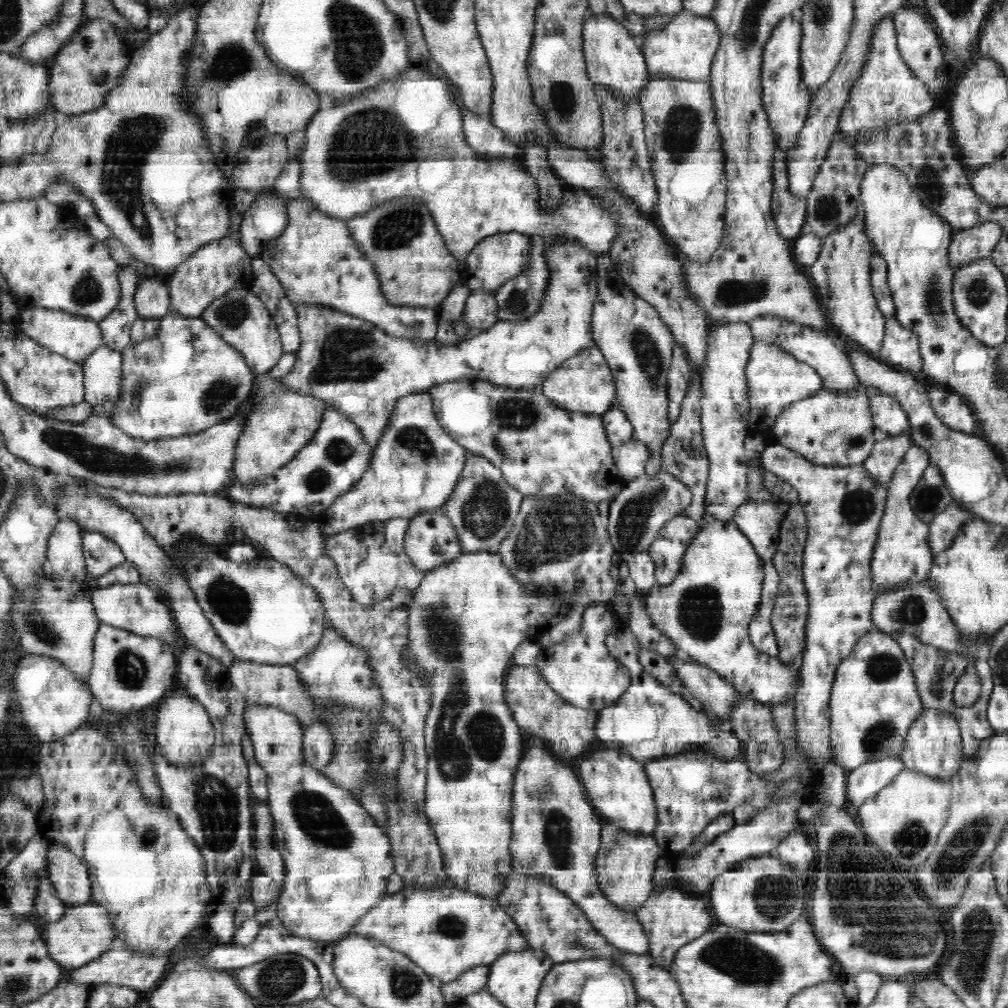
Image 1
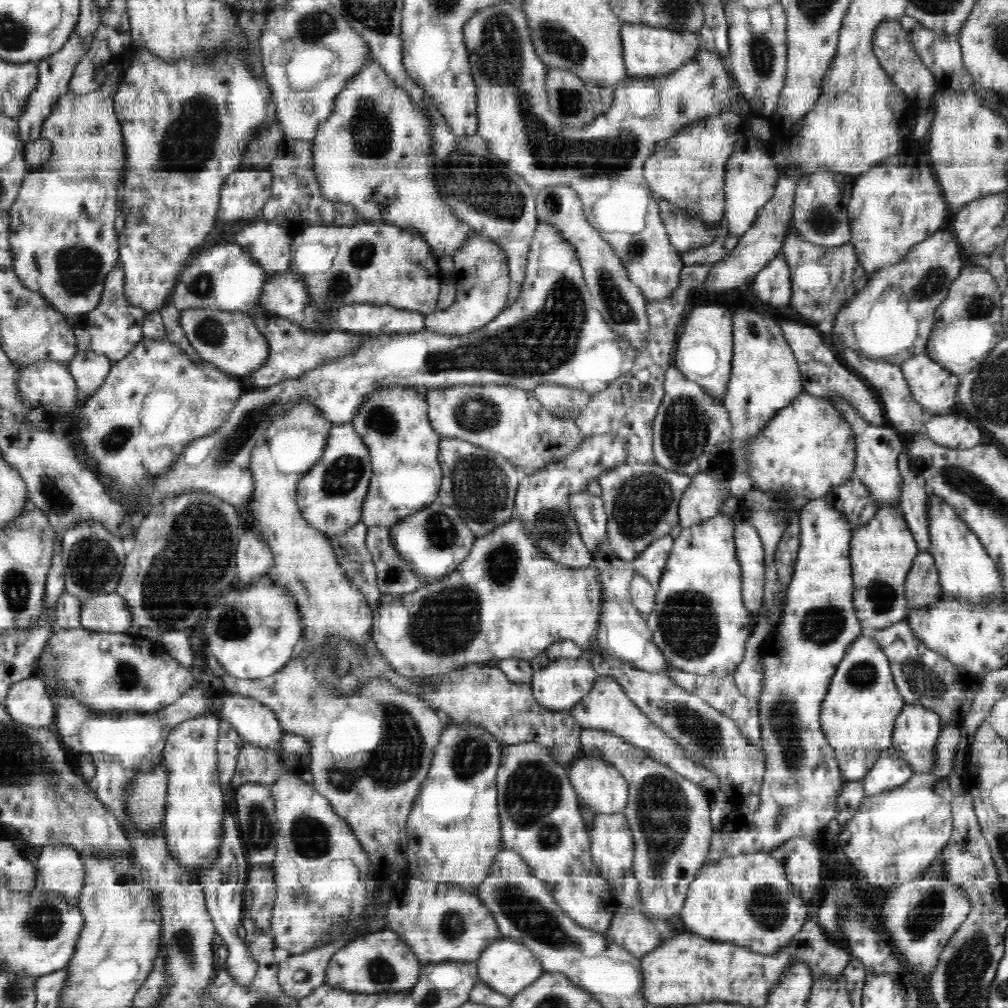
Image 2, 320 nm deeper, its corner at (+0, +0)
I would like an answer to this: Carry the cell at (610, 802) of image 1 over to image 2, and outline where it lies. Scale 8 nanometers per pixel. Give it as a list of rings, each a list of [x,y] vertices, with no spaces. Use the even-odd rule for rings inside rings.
[[[584,757],[569,766],[569,779],[583,808],[595,813],[622,813],[628,804],[629,786],[608,762]]]

